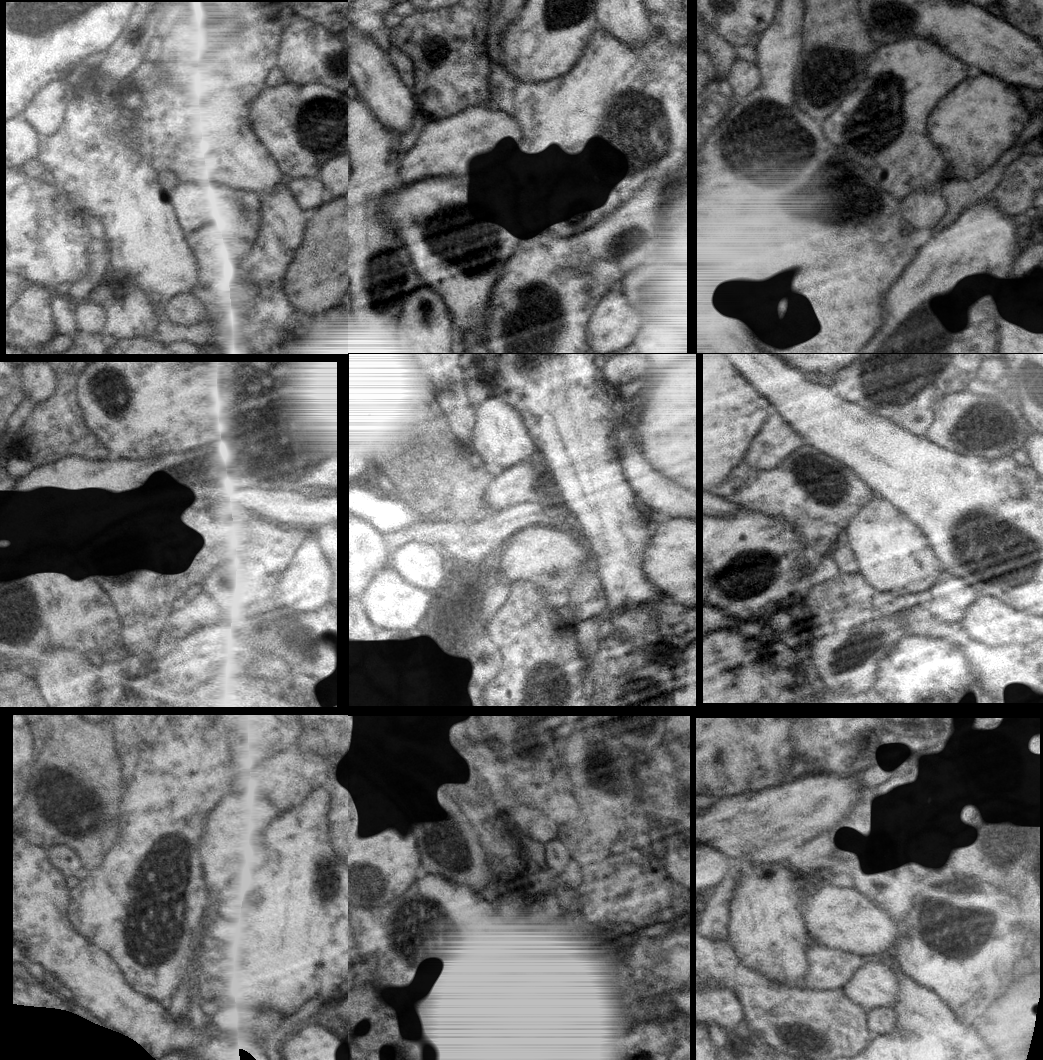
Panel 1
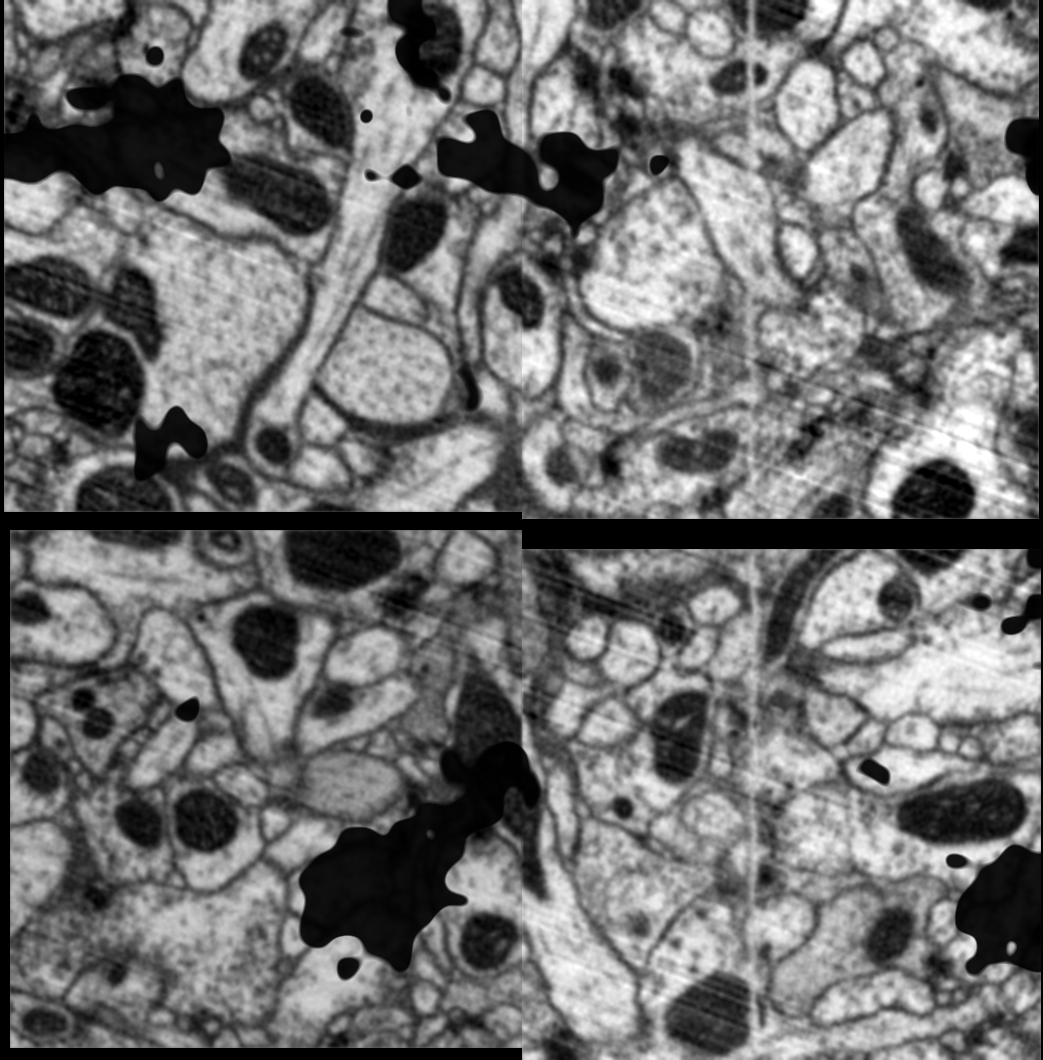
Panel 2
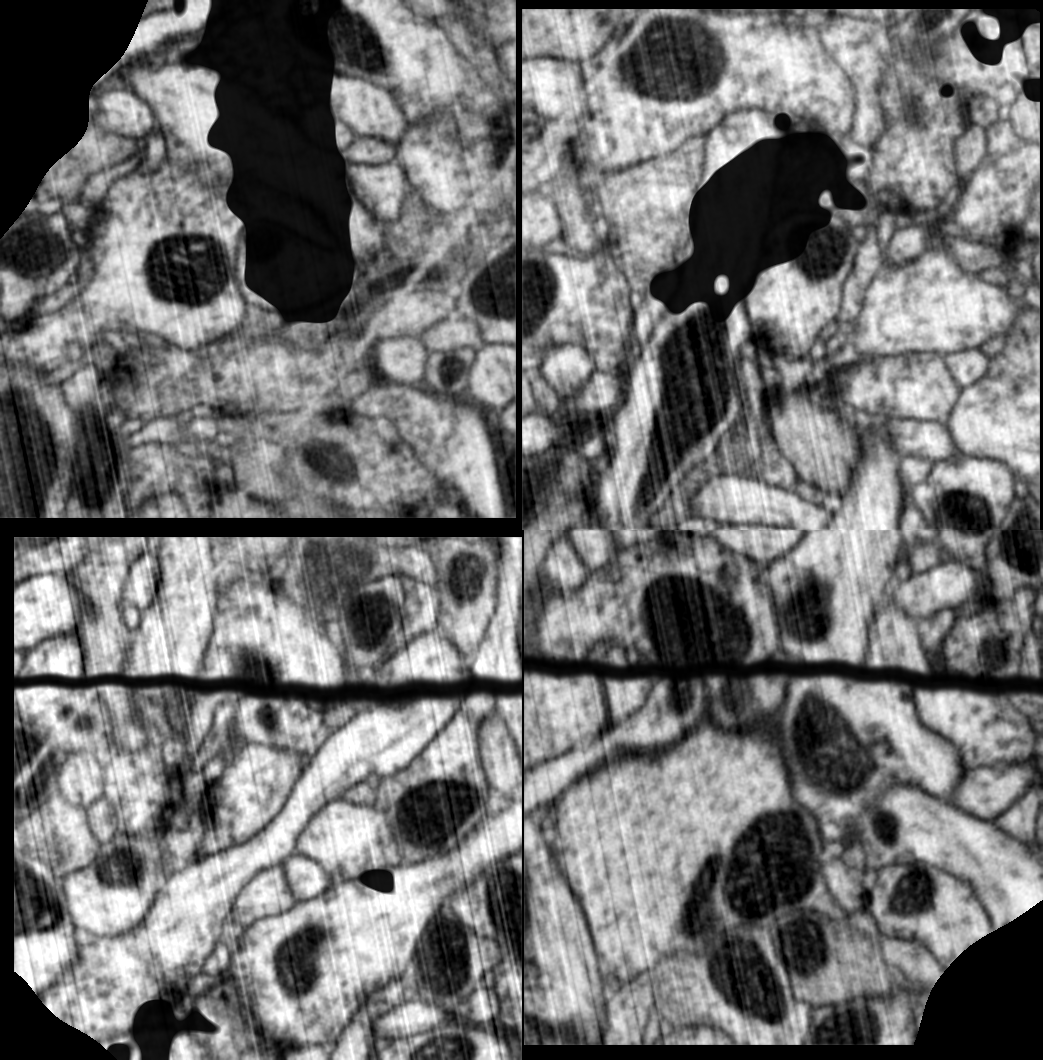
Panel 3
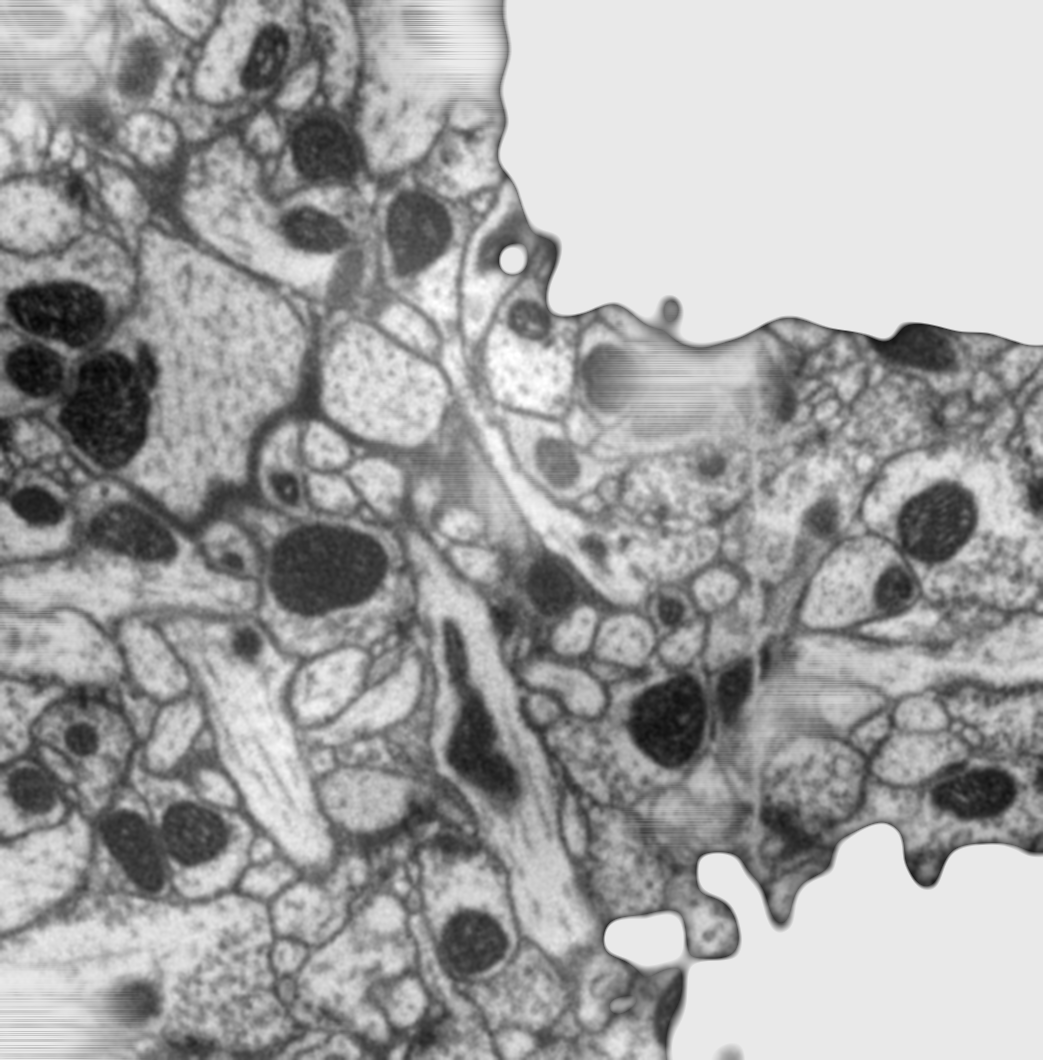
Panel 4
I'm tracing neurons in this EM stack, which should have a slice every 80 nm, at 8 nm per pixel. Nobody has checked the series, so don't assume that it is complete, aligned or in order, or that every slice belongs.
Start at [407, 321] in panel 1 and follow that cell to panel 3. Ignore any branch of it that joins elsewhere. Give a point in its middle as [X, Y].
[761, 530]

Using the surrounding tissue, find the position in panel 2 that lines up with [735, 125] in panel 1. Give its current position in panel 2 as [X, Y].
[89, 415]

